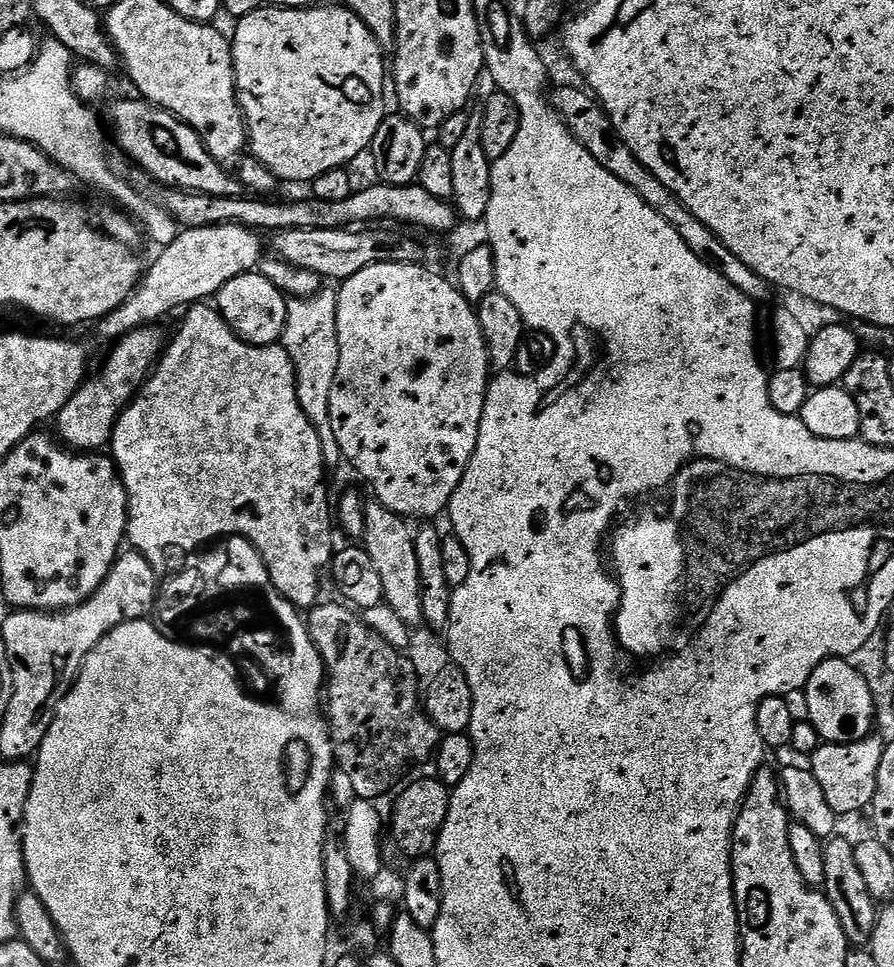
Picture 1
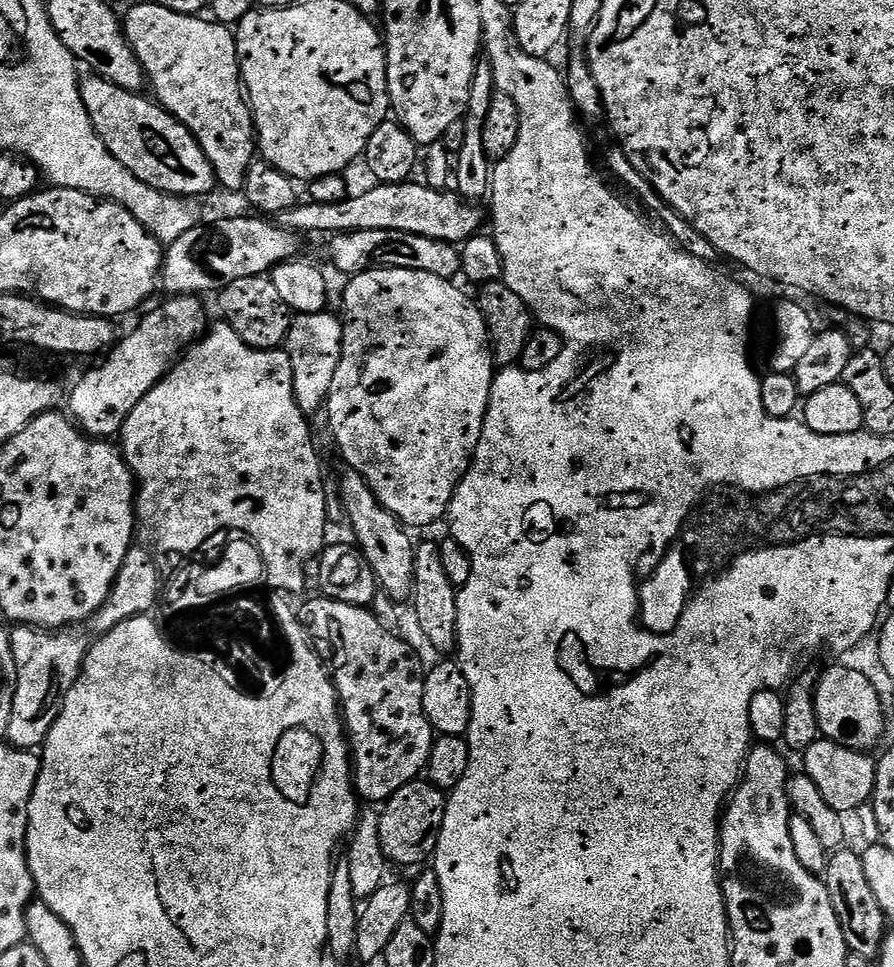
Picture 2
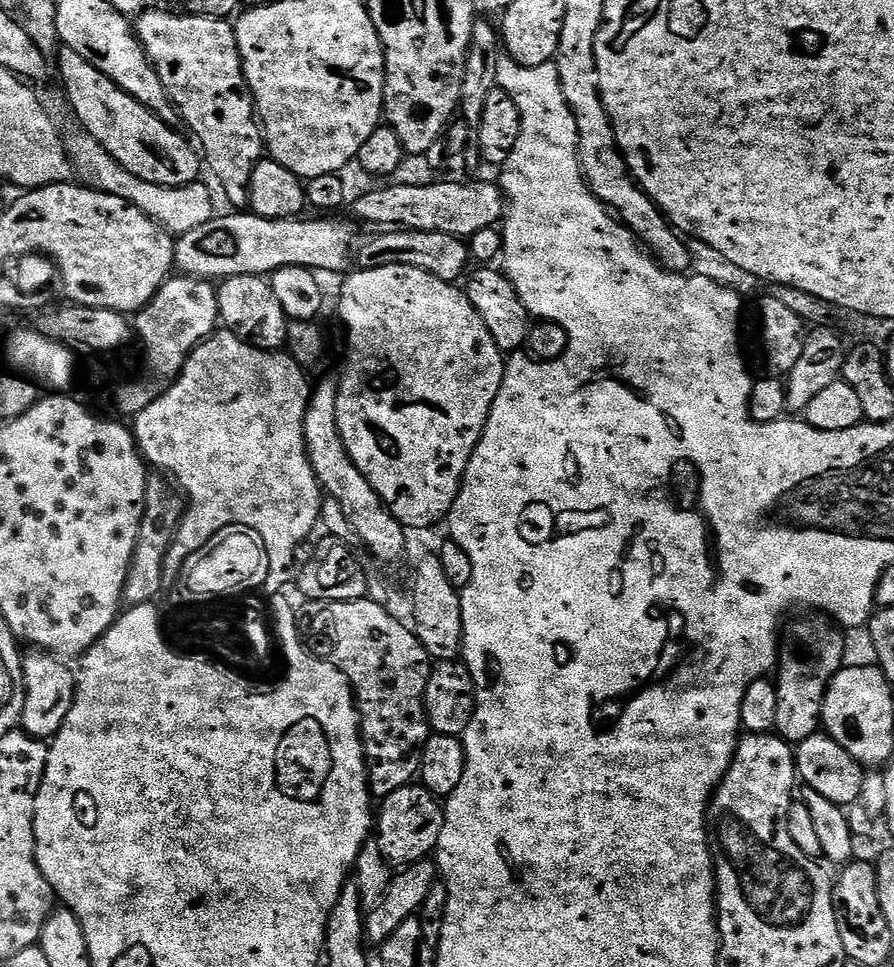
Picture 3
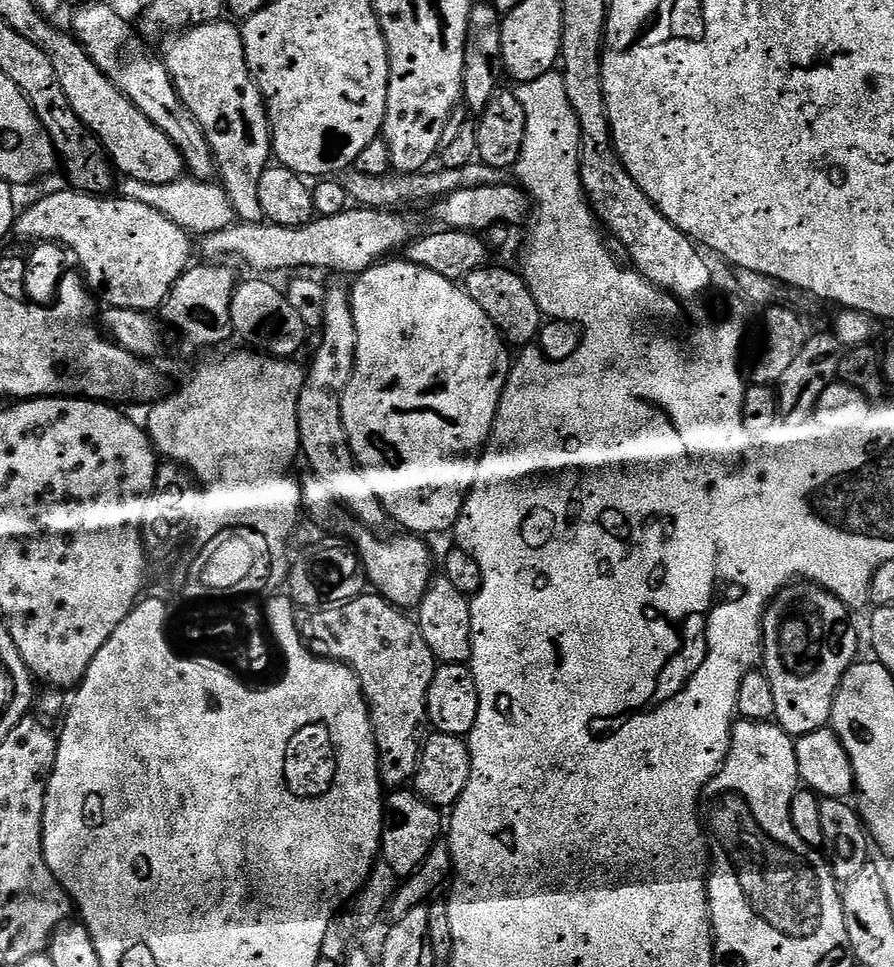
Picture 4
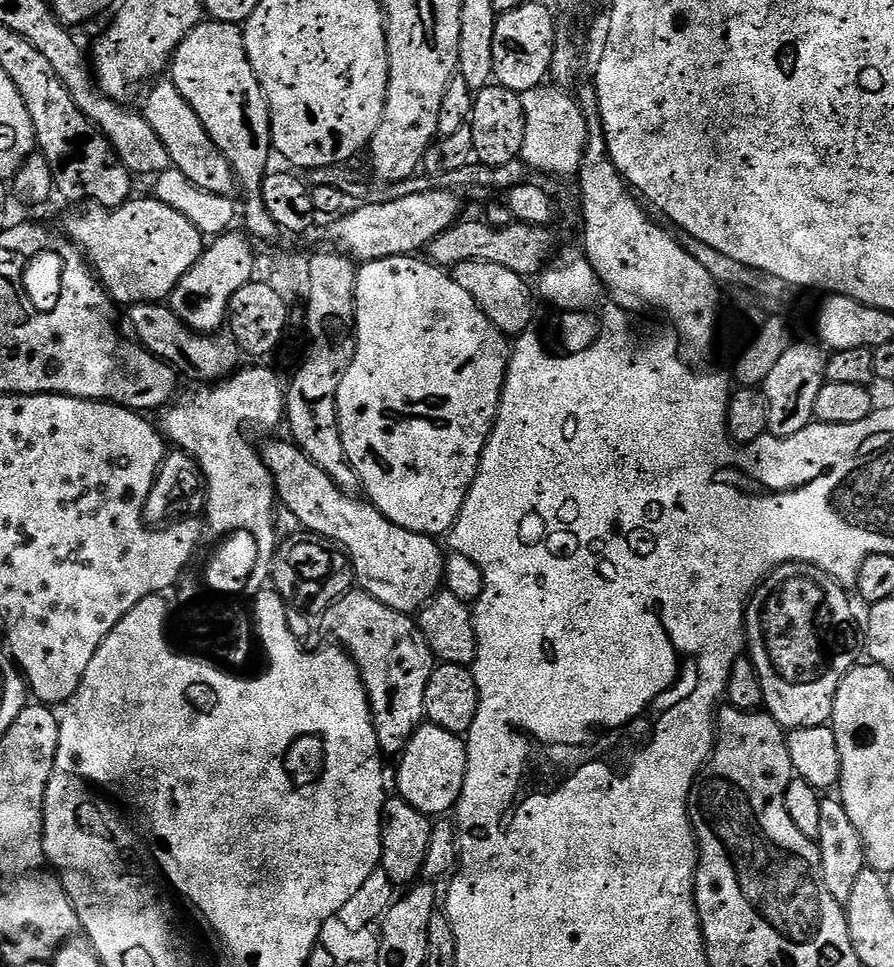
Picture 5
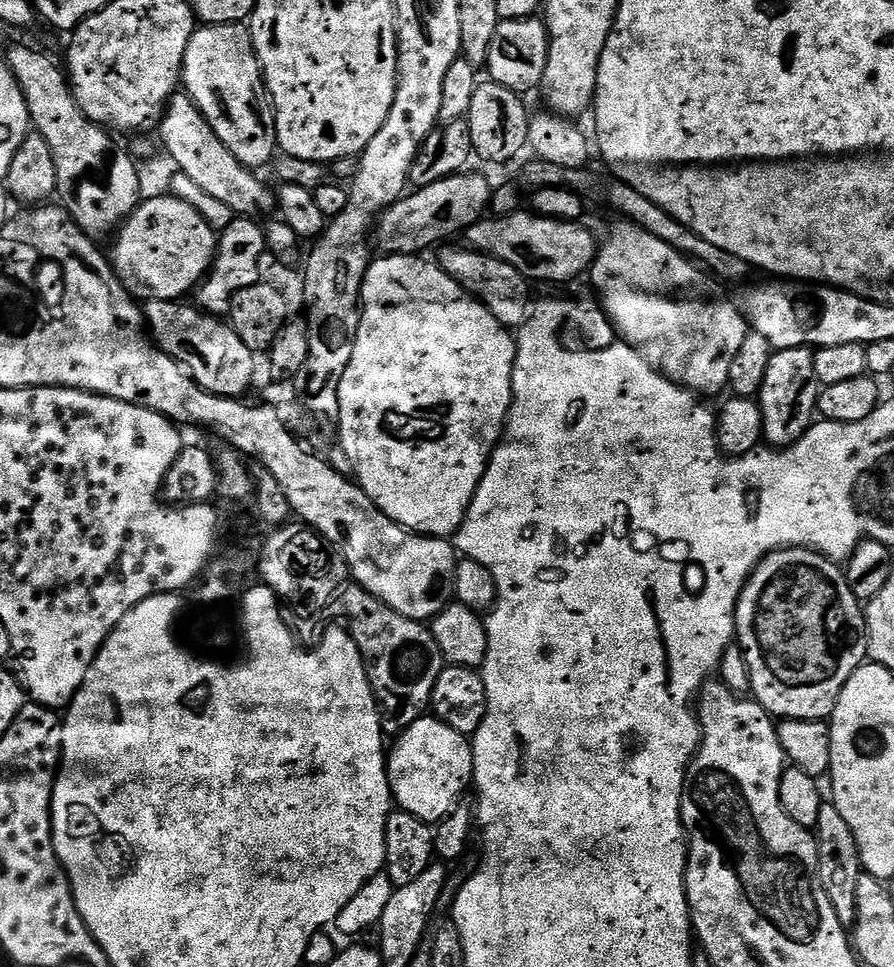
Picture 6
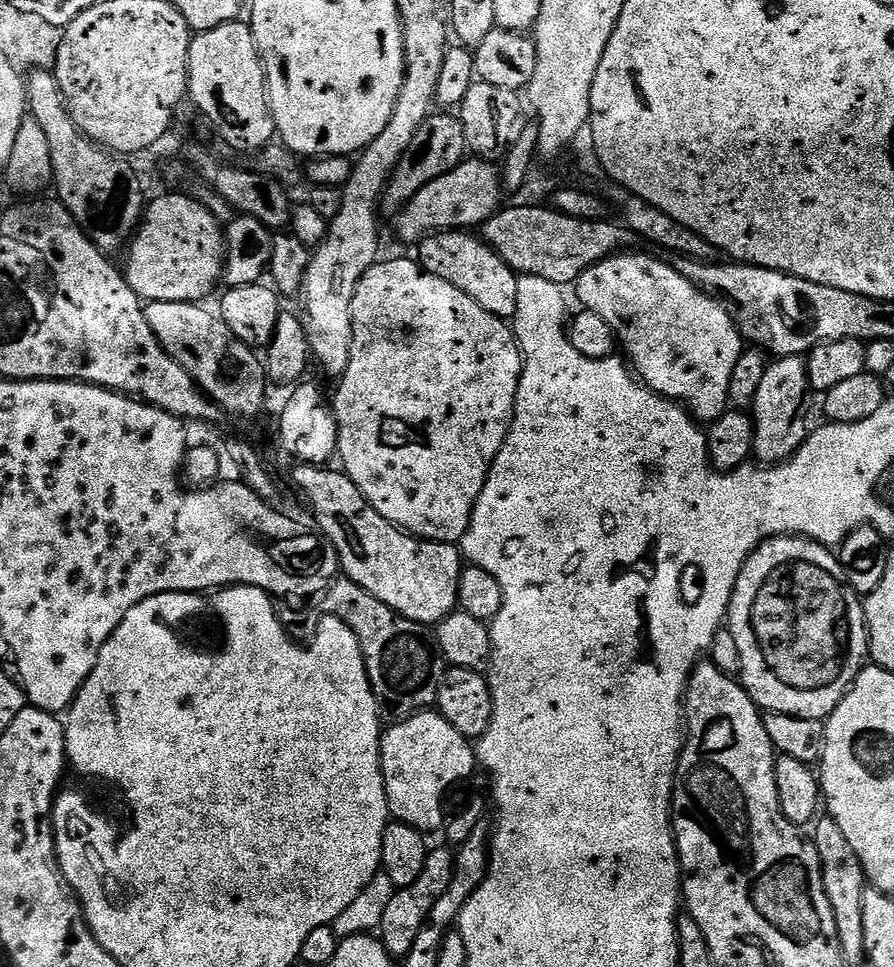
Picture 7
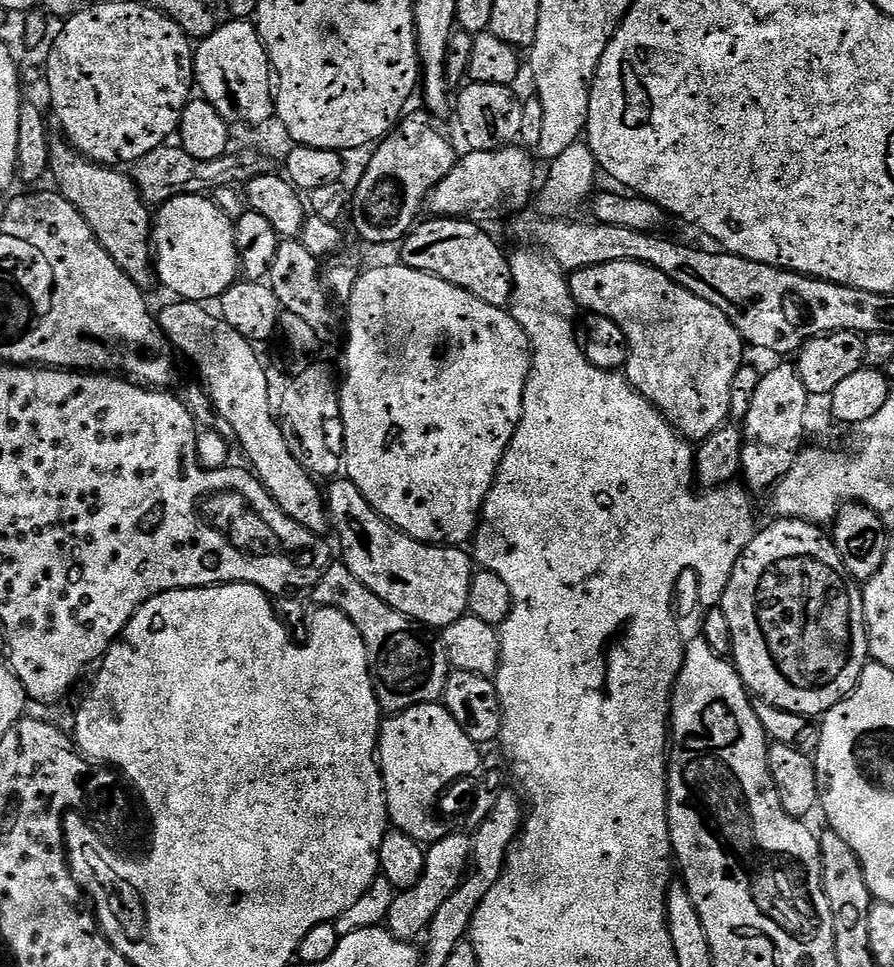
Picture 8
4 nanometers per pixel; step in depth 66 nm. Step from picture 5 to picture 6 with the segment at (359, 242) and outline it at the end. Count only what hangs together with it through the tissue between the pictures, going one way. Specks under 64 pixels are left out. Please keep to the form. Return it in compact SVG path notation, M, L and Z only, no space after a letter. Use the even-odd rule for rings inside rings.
M471 172L447 176L433 184L417 187L412 190L416 192L409 191L385 208L374 224L374 240L376 236L380 243L379 251L398 256L424 254L431 244L439 245L444 242L439 240L447 236L459 237L464 229L481 219L489 211L490 185L486 177Z

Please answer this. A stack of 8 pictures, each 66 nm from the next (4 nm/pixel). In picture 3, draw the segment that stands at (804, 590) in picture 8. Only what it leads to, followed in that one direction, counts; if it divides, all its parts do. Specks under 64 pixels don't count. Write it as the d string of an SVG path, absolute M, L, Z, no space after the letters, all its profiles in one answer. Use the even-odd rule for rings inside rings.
M824 614L809 616L812 616L809 620L796 620L789 628L787 625L778 648L778 667L774 672L778 694L776 732L780 739L789 742L799 742L817 735L822 724L824 695L828 692L828 683L846 664L845 633L838 627L837 621Z

